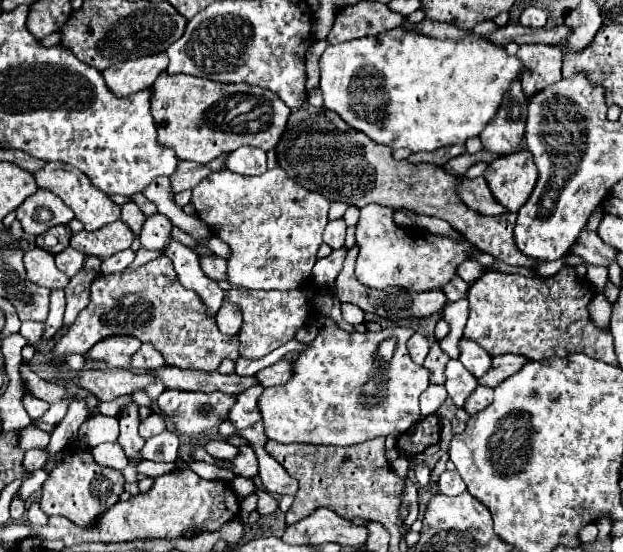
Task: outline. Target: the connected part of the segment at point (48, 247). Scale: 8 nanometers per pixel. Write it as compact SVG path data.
M57 225L37 237L37 247L57 255L65 247L69 247L69 237L71 237L71 229L67 225Z

